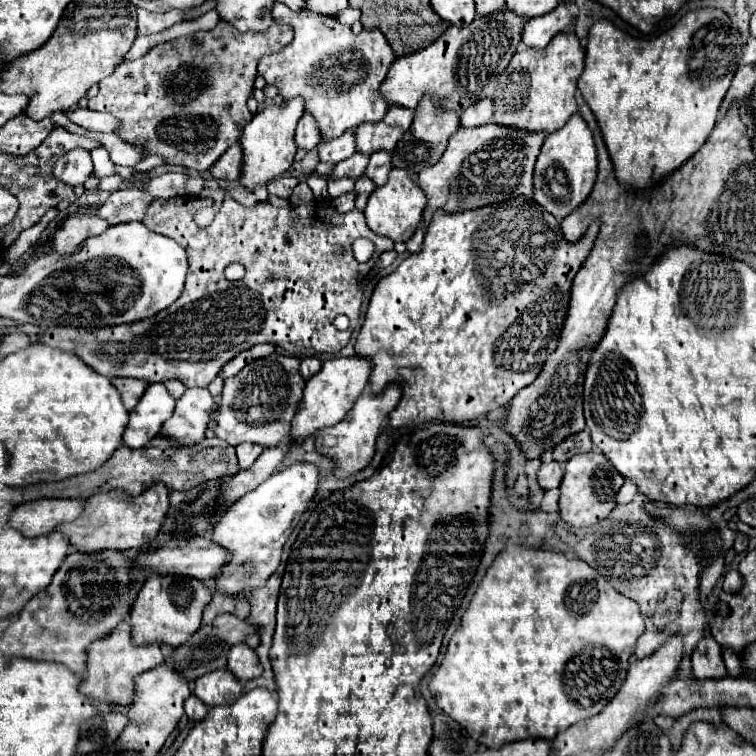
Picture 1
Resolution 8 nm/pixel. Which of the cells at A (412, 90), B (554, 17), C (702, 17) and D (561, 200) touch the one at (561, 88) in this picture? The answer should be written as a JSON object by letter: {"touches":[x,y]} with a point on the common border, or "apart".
{"A":{"touches":[503,71]},"B":{"touches":[546,44]},"C":{"touches":[583,69]},"D":{"touches":[564,124]}}

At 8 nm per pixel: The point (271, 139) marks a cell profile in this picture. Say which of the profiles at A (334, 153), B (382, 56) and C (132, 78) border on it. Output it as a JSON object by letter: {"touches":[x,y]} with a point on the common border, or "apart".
{"A":"apart","B":{"touches":[298,96]},"C":{"touches":[243,128]}}

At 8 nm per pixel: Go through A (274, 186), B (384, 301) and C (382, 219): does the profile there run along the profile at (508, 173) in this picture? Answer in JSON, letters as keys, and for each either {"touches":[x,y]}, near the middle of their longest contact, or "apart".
{"A":"apart","B":{"touches":[468,208]},"C":{"touches":[425,196]}}

